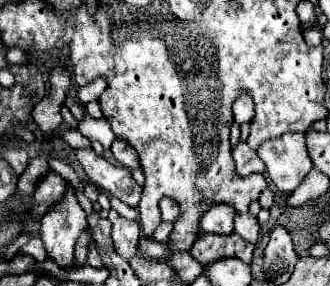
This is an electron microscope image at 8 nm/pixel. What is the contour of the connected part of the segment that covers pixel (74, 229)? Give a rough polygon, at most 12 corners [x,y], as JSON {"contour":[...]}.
{"contour":[[68,184],[62,204],[40,220],[46,256],[60,268],[74,260],[86,214]]}

